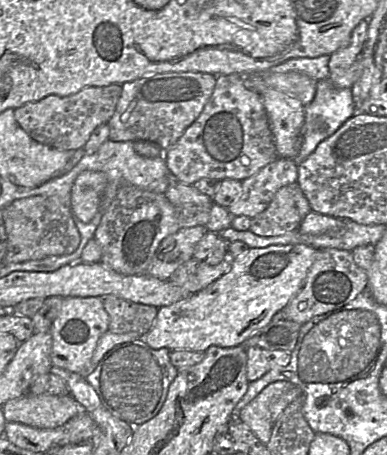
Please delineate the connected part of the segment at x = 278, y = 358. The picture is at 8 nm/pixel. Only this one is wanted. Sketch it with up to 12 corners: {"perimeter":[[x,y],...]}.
{"perimeter":[[246,348],[249,382],[290,363],[291,352]]}

